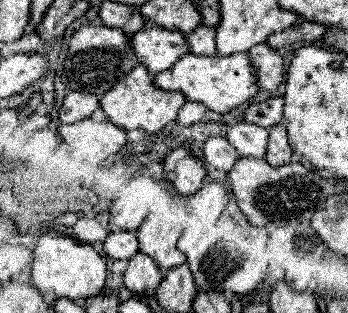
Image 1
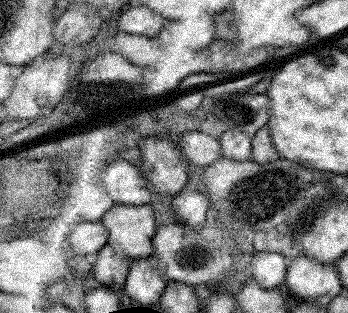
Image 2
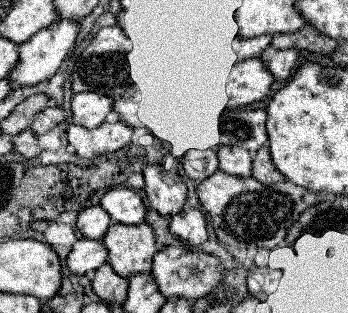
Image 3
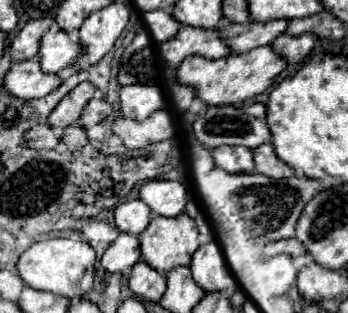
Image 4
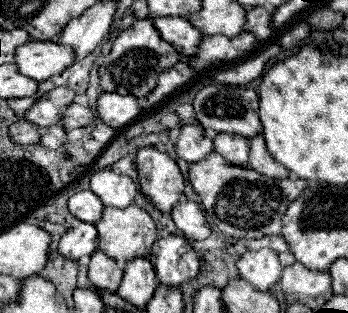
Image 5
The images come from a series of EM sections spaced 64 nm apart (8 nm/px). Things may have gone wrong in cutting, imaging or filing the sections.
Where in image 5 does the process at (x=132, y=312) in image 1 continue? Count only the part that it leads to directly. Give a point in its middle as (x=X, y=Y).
(x=90, y=306)

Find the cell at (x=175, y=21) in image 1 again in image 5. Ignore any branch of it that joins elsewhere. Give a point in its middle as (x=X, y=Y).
(x=221, y=16)

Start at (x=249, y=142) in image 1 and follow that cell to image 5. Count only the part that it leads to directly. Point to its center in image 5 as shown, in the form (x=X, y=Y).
(x=235, y=149)

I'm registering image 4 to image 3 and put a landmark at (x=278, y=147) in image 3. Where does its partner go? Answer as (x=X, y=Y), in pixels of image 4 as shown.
(x=285, y=138)

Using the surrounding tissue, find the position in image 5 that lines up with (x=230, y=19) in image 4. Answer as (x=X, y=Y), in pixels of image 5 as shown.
(x=245, y=35)

